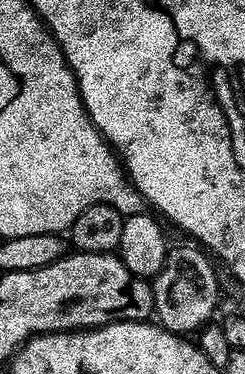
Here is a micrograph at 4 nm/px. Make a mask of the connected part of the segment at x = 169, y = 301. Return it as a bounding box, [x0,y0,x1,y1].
[151,246,217,337]

